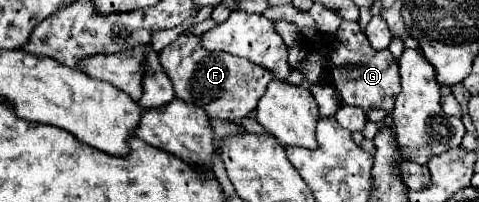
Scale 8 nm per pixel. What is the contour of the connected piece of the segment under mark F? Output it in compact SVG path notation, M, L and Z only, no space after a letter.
M181 33L159 53L159 61L173 83L175 97L203 107L209 117L227 121L247 117L255 109L259 97L265 93L267 83L273 79L265 67L255 65L249 59L235 57L225 51L203 49L199 37L193 33Z

